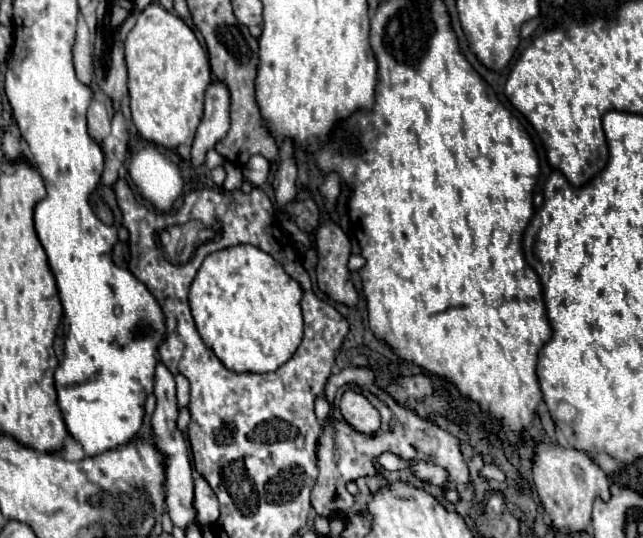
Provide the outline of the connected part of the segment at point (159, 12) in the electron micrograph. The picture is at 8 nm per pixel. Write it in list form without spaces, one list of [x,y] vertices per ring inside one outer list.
[[[154,2],[138,16],[136,26],[130,30],[126,38],[126,64],[128,64],[130,110],[132,110],[132,120],[138,134],[148,142],[154,142],[166,148],[176,148],[180,144],[192,146],[196,128],[204,112],[204,92],[212,82],[208,54],[198,42],[194,30],[180,16],[164,10],[158,2]]]

